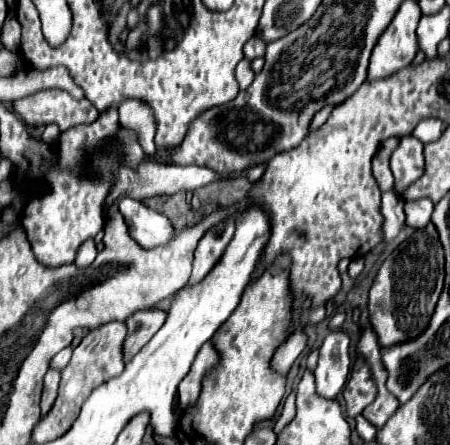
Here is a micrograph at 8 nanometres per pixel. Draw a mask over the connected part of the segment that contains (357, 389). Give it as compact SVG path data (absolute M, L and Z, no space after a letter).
M357 357L351 369L351 377L347 379L345 389L343 389L343 397L347 403L347 415L357 417L375 399L375 391L377 389L371 379L367 363L361 357Z

